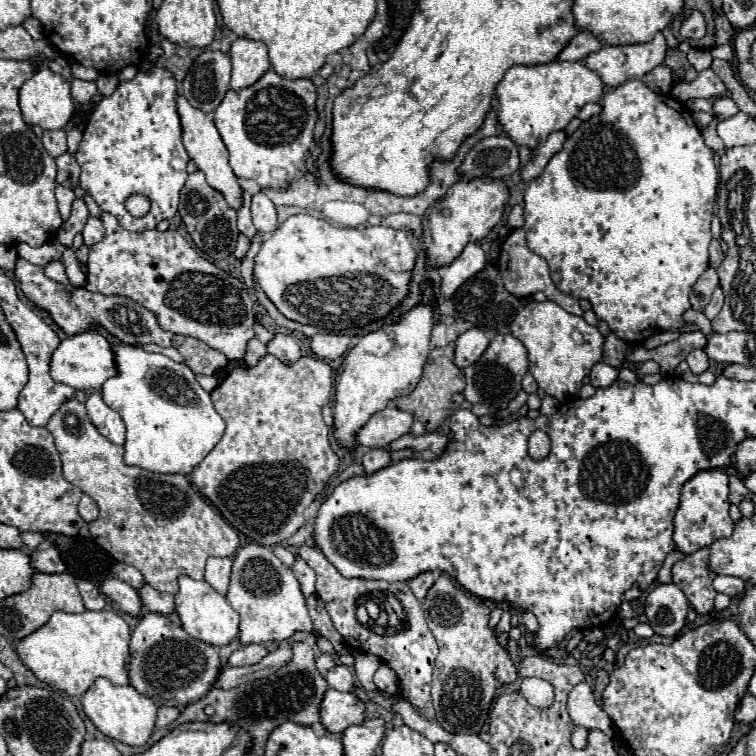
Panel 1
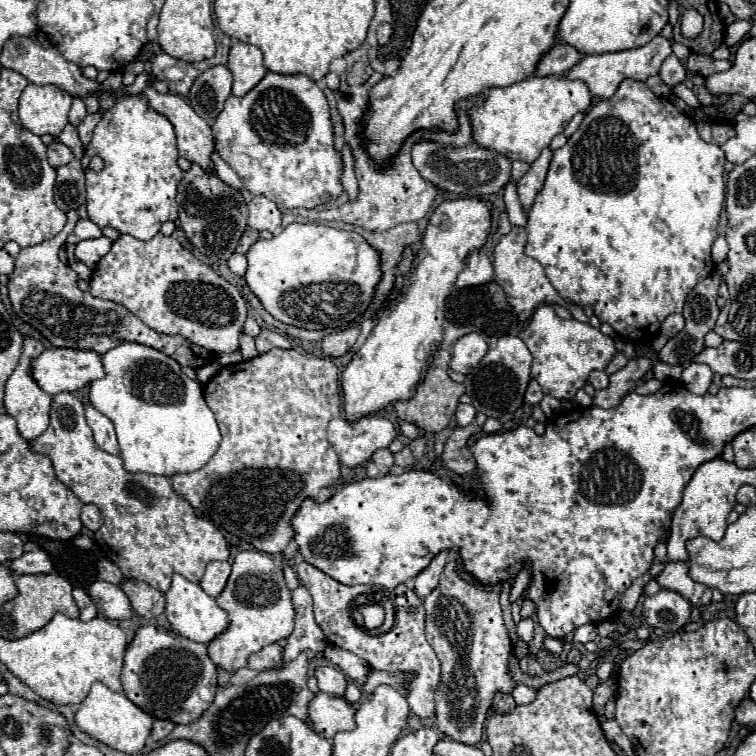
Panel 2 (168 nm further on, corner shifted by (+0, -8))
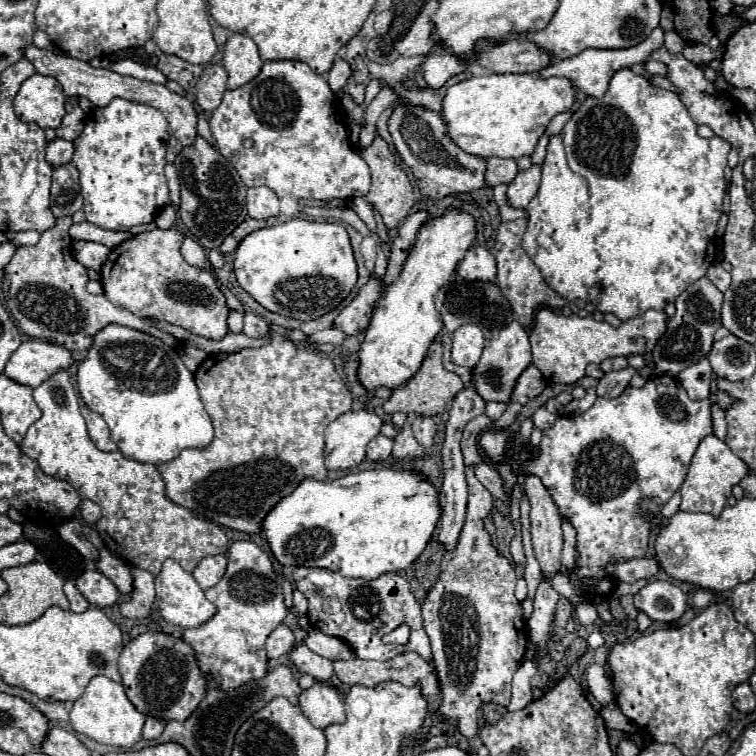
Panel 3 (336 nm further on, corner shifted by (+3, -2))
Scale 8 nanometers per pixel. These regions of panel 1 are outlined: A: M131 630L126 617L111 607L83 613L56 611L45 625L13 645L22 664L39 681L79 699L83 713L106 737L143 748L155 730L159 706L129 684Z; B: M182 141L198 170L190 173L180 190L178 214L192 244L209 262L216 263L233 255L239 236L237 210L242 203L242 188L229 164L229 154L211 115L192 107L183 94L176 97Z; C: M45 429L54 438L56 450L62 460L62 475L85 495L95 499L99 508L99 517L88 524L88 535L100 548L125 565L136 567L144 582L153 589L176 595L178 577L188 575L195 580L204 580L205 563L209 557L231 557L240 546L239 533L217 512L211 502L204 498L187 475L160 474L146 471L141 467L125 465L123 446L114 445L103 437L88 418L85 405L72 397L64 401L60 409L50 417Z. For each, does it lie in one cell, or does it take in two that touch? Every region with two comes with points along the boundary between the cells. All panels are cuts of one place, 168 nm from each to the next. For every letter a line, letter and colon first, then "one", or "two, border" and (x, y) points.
A: two, border (129, 684), (113, 684), (107, 678), (100, 676), (79, 699)
B: two, border (198, 170), (203, 174), (205, 180), (236, 210)
C: one

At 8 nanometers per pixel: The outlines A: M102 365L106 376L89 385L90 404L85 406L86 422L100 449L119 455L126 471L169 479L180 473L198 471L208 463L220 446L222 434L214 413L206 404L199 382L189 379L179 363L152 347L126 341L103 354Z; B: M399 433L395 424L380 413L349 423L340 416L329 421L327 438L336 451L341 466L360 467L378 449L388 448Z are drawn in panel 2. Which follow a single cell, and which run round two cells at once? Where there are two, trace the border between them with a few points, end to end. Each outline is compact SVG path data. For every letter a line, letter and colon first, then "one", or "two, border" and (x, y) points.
A: two, border (90, 404), (97, 408), (113, 425), (120, 455)
B: one

